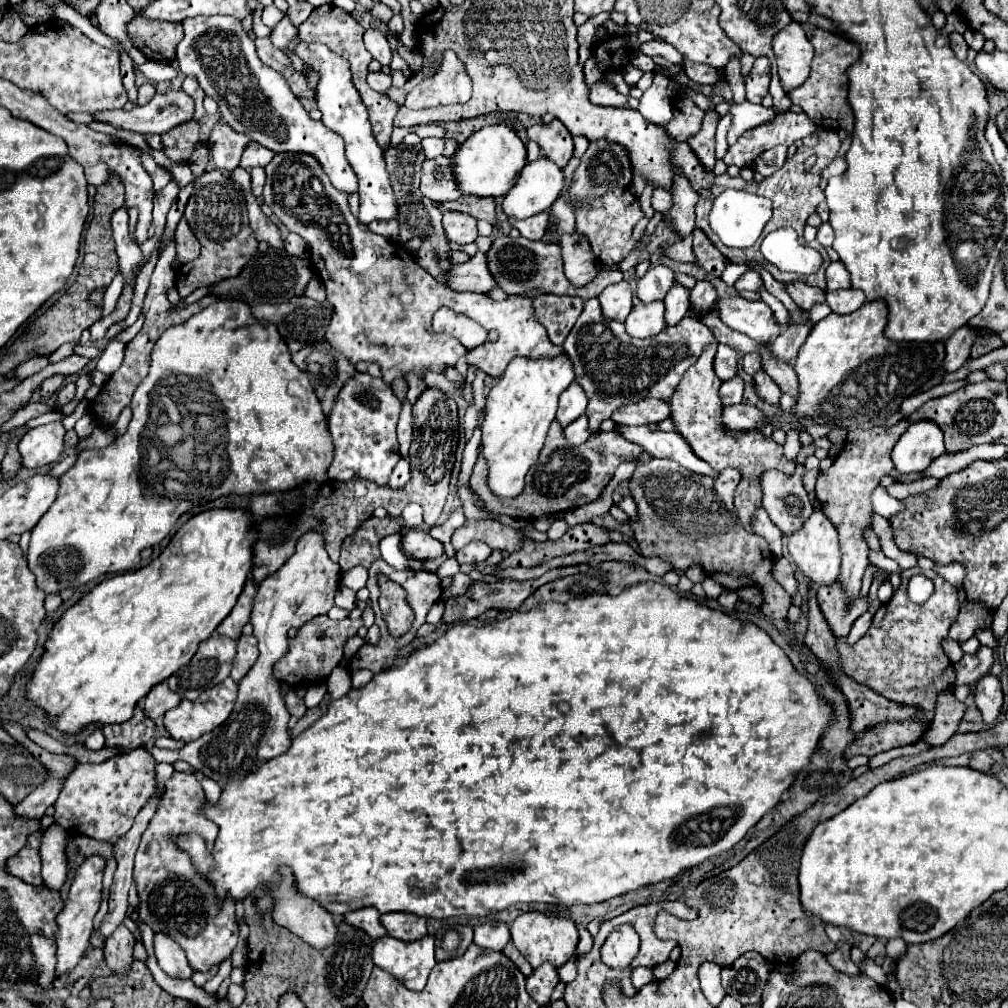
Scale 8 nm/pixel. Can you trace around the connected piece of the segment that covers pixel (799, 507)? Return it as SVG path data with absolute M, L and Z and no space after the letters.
M798 467L792 477L780 471L768 471L762 477L762 505L768 511L772 523L784 535L796 533L812 515L812 503L802 485L802 475L804 467Z

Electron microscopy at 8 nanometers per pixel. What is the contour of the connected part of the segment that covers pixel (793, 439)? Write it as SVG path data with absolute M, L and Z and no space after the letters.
M792 429L792 431L788 431L788 433L786 433L786 443L784 443L784 457L786 457L786 459L790 459L790 461L794 461L794 459L796 459L796 455L798 455L798 451L800 451L798 431L796 431L796 429Z

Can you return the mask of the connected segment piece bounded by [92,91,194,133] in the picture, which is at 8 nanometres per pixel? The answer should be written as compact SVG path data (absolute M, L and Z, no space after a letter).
M184 91L156 93L144 107L138 105L132 111L98 111L92 117L94 121L108 123L116 129L136 133L166 133L166 129L194 117L194 99Z

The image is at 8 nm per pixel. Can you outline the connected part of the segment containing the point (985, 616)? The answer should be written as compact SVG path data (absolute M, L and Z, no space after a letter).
M966 601L966 605L960 609L960 617L950 627L948 637L958 641L958 643L964 643L974 635L976 629L990 627L992 625L992 617L994 617L992 611L984 609L982 605L974 603L974 601Z

